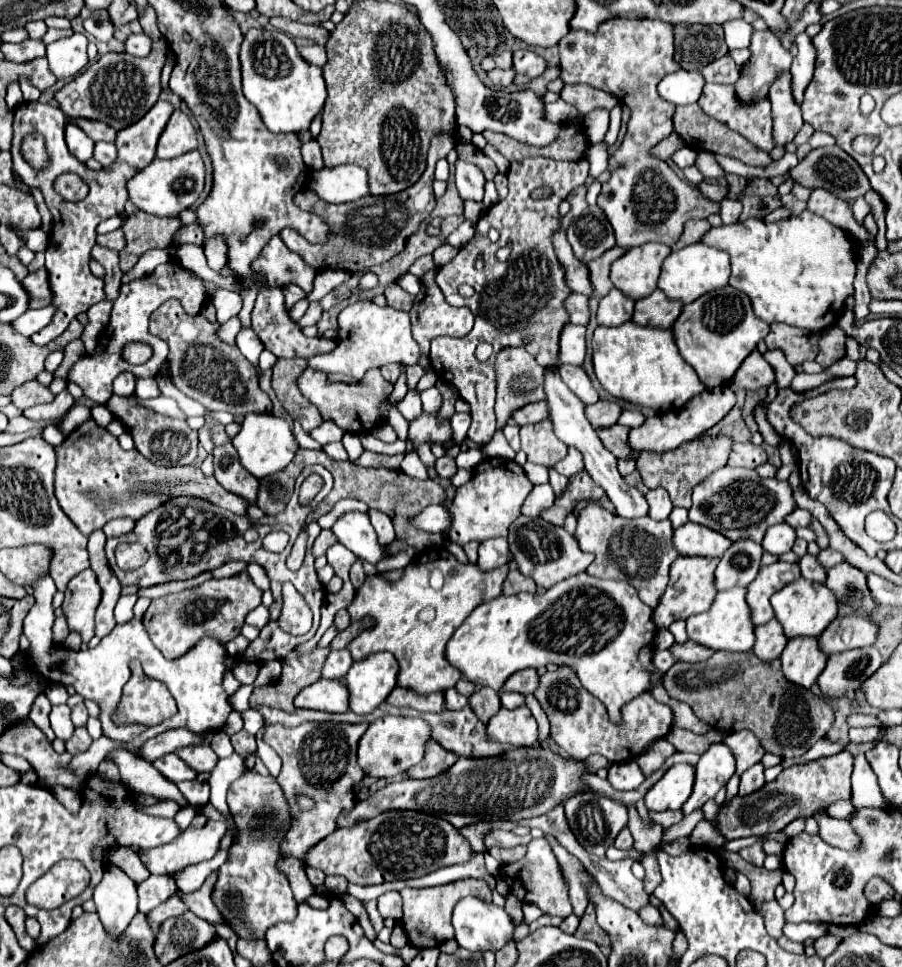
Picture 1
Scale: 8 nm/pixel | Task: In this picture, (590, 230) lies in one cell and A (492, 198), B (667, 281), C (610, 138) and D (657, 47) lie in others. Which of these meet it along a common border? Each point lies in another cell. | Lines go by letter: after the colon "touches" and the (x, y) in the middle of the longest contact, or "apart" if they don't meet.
A: apart
B: apart
C: apart
D: touches (608, 221)

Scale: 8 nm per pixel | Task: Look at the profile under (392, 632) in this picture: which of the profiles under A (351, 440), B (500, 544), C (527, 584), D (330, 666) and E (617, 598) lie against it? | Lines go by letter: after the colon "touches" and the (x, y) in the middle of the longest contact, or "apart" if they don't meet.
A: apart
B: touches (489, 569)
C: touches (504, 581)
D: touches (350, 653)
E: touches (458, 627)

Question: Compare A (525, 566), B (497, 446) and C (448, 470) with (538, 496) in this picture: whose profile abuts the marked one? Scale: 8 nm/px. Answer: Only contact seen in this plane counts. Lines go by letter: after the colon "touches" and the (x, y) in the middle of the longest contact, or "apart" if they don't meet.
A: touches (530, 516)
B: apart
C: apart

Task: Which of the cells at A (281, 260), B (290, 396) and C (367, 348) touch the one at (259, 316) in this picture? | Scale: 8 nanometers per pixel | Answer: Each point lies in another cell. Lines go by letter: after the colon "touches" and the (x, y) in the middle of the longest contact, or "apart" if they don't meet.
A: touches (271, 286)
B: touches (293, 358)
C: touches (325, 352)

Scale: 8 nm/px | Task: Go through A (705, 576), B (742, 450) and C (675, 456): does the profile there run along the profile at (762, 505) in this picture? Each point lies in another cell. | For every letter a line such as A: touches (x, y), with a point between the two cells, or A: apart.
A: apart
B: touches (741, 466)
C: touches (701, 481)

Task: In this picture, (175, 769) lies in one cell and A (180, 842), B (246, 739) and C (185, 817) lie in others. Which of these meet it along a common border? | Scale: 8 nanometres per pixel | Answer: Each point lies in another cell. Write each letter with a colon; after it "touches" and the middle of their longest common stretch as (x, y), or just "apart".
A: apart
B: apart
C: apart

